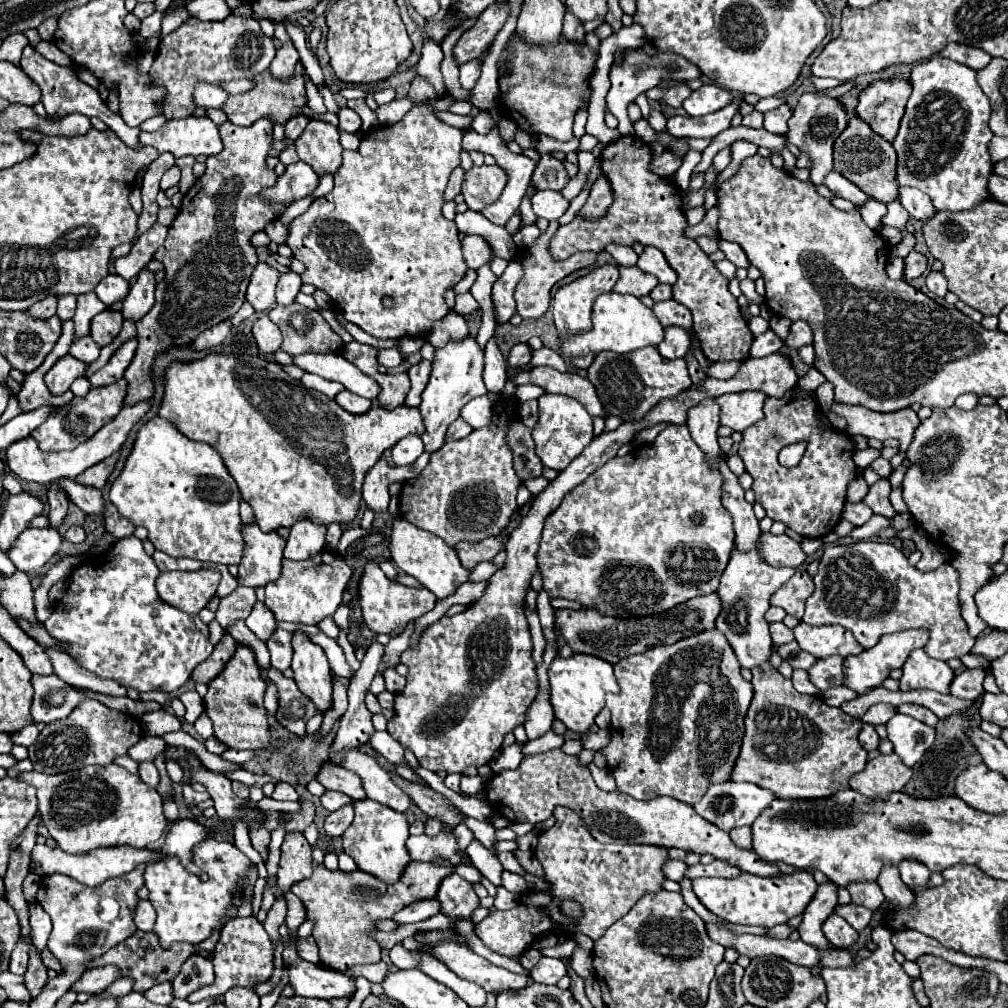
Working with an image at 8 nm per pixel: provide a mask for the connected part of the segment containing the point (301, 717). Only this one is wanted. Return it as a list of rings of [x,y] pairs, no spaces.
[[[260,669],[264,681],[272,681],[278,689],[280,709],[276,711],[276,723],[286,731],[302,737],[306,733],[306,721],[316,715],[314,703],[304,697],[292,679],[286,679],[278,669]]]

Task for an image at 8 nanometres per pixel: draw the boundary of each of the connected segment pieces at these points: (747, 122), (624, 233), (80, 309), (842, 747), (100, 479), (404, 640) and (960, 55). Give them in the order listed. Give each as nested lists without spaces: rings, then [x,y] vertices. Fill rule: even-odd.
[[[753,110],[742,119],[742,125],[750,128],[759,129],[763,127],[764,116],[759,111]]]
[[[620,137],[618,141],[610,143],[604,149],[602,157],[600,157],[602,171],[610,179],[612,189],[614,189],[614,203],[608,209],[608,215],[598,219],[598,221],[586,221],[582,217],[576,217],[572,223],[562,225],[554,233],[554,237],[550,239],[550,245],[548,245],[550,249],[548,251],[550,251],[554,261],[564,261],[564,259],[568,259],[570,255],[574,255],[578,251],[594,251],[594,253],[598,253],[608,243],[618,243],[618,245],[626,245],[626,247],[632,247],[634,243],[640,243],[644,247],[660,249],[664,253],[666,261],[670,263],[670,267],[678,273],[678,281],[672,285],[674,301],[678,301],[678,303],[682,303],[684,307],[690,309],[692,319],[694,319],[694,331],[698,333],[704,357],[708,361],[712,361],[712,363],[714,361],[746,361],[754,335],[748,329],[748,323],[746,323],[746,319],[740,313],[736,297],[728,291],[728,279],[714,267],[710,257],[696,245],[694,239],[684,237],[684,229],[688,227],[688,223],[686,223],[686,217],[684,217],[684,213],[680,209],[680,203],[682,203],[680,189],[674,183],[654,175],[650,171],[650,159],[652,159],[650,147],[646,143],[642,143],[638,137]]]
[[[94,291],[92,293],[82,293],[78,297],[78,307],[76,307],[76,315],[74,315],[74,327],[76,327],[74,339],[80,339],[80,337],[88,335],[92,317],[102,313],[104,309],[106,309],[106,305],[98,299],[98,295]]]
[[[770,661],[752,669],[754,699],[744,717],[744,737],[740,757],[732,767],[730,781],[744,781],[772,791],[778,799],[824,799],[840,789],[850,789],[848,779],[860,773],[866,765],[866,751],[858,743],[862,729],[860,719],[846,717],[840,709],[824,705],[818,697],[800,695],[790,679],[784,679]]]
[[[114,453],[112,457],[104,459],[102,463],[96,463],[92,467],[88,467],[84,473],[80,473],[76,477],[76,483],[80,485],[86,485],[86,487],[96,487],[96,489],[102,489],[110,477],[110,473],[114,471],[114,465],[118,463],[120,459],[120,453]]]
[[[410,623],[400,637],[390,639],[388,645],[384,645],[384,657],[382,657],[382,663],[380,663],[380,669],[378,669],[380,675],[384,675],[384,671],[388,667],[396,667],[400,663],[400,655],[408,649],[408,641],[410,641],[412,631],[414,631],[414,623]]]
[[[950,43],[946,45],[942,51],[940,51],[942,57],[950,59],[950,61],[956,61],[956,63],[962,63],[974,71],[980,71],[984,69],[988,63],[990,63],[990,55],[984,53],[982,49],[976,49],[976,47],[968,47],[968,45],[958,45],[958,43]]]

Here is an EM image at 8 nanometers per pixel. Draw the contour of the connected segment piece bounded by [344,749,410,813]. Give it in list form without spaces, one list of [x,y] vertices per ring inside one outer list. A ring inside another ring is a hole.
[[[350,749],[344,757],[344,767],[362,777],[368,799],[374,799],[394,811],[408,811],[410,797],[392,781],[392,777],[366,753]]]

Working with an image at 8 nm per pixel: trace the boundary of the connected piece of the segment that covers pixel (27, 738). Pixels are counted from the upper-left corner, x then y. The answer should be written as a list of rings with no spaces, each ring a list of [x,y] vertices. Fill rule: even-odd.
[[[26,725],[24,729],[20,729],[20,733],[10,733],[10,741],[14,745],[24,745],[24,747],[30,747],[36,737],[38,737],[38,727],[36,725]]]

